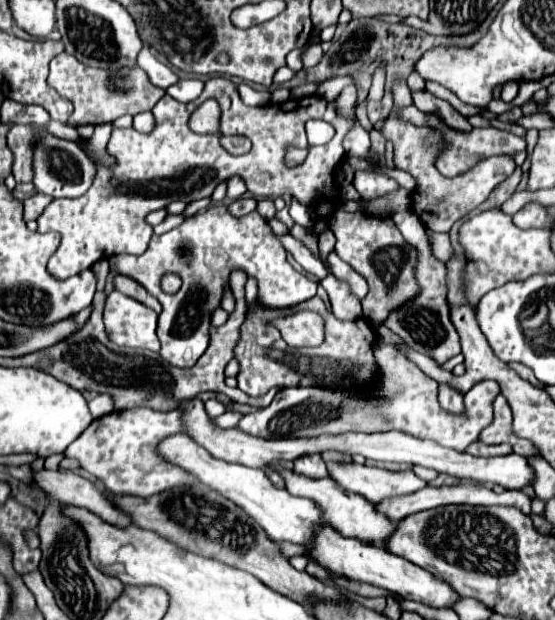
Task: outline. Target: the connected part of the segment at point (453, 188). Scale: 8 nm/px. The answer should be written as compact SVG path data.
M392 114L382 128L382 134L386 136L386 140L394 142L396 168L410 172L418 180L418 186L412 192L412 212L416 212L422 224L426 228L432 228L434 232L448 232L456 220L460 220L462 216L472 212L478 204L482 204L490 196L494 186L504 182L516 170L516 164L510 156L494 156L490 160L476 164L476 168L456 178L446 178L434 166L434 158L440 148L440 136L434 130L416 128L408 122L398 120L396 114Z

